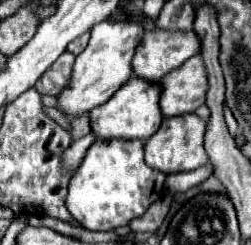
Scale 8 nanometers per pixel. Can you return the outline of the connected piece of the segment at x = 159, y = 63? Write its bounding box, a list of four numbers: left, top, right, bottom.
[133,31,199,83]

